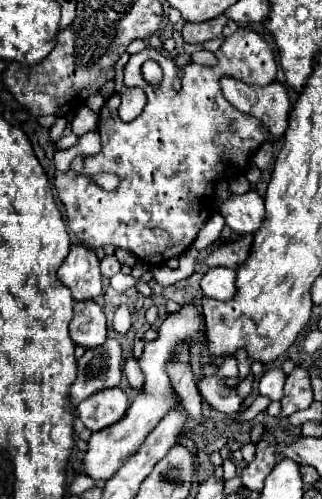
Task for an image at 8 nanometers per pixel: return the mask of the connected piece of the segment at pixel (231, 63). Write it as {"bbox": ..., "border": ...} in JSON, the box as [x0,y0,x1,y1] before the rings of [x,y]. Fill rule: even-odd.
{"bbox":[54,28,276,264],"border":[[[238,28],[232,36],[224,40],[220,50],[216,52],[218,64],[216,66],[200,66],[200,64],[188,64],[182,74],[182,90],[172,90],[172,80],[178,74],[178,66],[162,56],[154,48],[144,48],[138,54],[132,54],[128,64],[124,66],[124,84],[134,88],[140,86],[146,92],[146,106],[138,118],[132,122],[122,122],[118,118],[118,106],[120,96],[114,94],[106,100],[98,114],[98,130],[102,134],[102,152],[96,156],[88,156],[84,160],[84,172],[86,176],[74,176],[72,172],[55,172],[54,186],[66,208],[66,224],[76,234],[80,242],[84,242],[88,248],[102,248],[106,244],[112,244],[116,248],[128,250],[130,254],[138,256],[146,264],[164,264],[170,258],[176,258],[184,254],[196,240],[198,230],[206,224],[206,220],[212,214],[212,198],[214,198],[214,186],[224,180],[228,174],[238,174],[238,168],[246,166],[246,160],[256,154],[256,148],[264,144],[266,130],[262,124],[250,116],[244,114],[224,98],[220,90],[220,78],[230,76],[246,84],[254,86],[266,86],[276,80],[276,62],[272,48],[268,42],[246,28]],[[146,60],[154,60],[162,68],[162,80],[158,86],[150,84],[142,76],[142,64]],[[110,172],[120,178],[120,184],[114,192],[104,192],[100,186],[96,186],[88,174],[100,174]]]}

